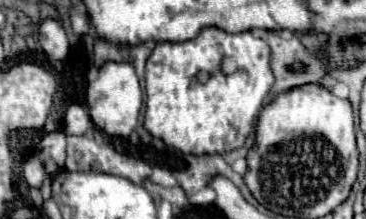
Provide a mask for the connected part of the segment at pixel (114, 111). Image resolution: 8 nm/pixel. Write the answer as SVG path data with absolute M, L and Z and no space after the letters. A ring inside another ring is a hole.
M105 63L99 69L97 79L87 89L87 107L93 123L113 137L129 137L133 133L141 105L141 85L135 75L135 69L129 63Z

